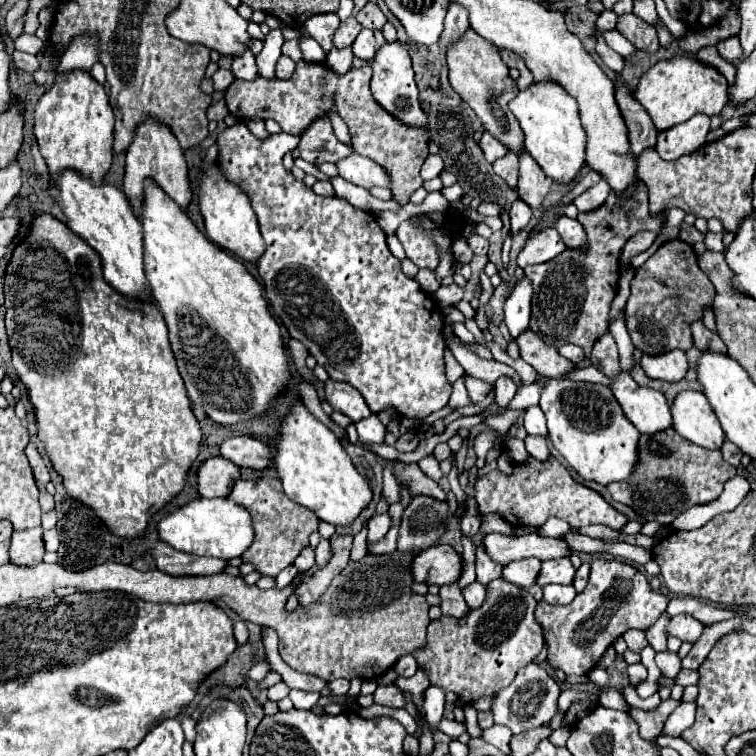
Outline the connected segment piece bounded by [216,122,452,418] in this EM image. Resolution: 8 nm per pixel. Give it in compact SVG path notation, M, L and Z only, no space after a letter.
M236 122L222 130L216 142L218 162L226 172L226 178L246 190L258 216L260 234L266 242L266 250L258 260L266 300L270 302L272 312L288 328L290 336L308 348L332 380L354 386L372 412L394 406L406 418L426 418L428 414L442 410L452 394L452 384L444 372L446 344L440 308L416 280L402 274L400 260L388 250L386 234L378 226L374 214L354 208L346 198L314 194L312 188L296 180L282 166L282 156L288 150L294 150L298 140L298 136L286 132L258 140L244 122Z

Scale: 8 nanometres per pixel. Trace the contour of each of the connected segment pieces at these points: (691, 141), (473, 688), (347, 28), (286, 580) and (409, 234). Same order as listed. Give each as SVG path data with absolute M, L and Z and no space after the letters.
M696 114L688 122L682 122L680 126L672 126L670 130L660 132L656 142L656 152L664 160L676 160L684 154L696 152L700 146L706 144L710 122L712 116Z
M502 578L492 580L486 590L488 598L484 604L466 612L466 616L442 616L432 620L428 624L426 644L412 652L430 684L456 694L466 706L510 686L516 672L534 662L544 646L542 628L534 616L538 602L530 592Z
M354 16L346 18L346 20L340 24L338 32L334 34L334 44L336 44L338 48L350 46L350 44L354 42L354 38L358 36L358 32L360 32L360 30L362 30L362 24L360 24Z
M294 564L285 568L277 577L276 577L276 588L281 589L286 587L291 583L294 577L298 574L298 569Z
M424 218L424 228L420 230L416 228L410 220L406 220L398 230L396 236L400 238L406 256L418 266L418 268L436 268L438 266L438 248L434 246L432 238L430 238L430 230L434 230L436 226Z

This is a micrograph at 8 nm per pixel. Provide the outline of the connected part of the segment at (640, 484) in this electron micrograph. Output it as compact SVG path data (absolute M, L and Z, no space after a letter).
M674 428L656 434L642 434L638 440L638 462L624 482L608 484L608 492L616 502L630 506L640 518L670 526L676 516L686 512L692 504L706 504L716 500L724 482L736 474L736 468L722 458L722 450L706 450L688 440L680 442Z

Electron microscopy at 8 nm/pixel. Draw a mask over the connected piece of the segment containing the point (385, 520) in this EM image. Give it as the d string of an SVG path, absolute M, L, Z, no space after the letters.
M378 514L368 522L368 542L376 544L384 538L384 534L390 530L390 516L388 514Z

